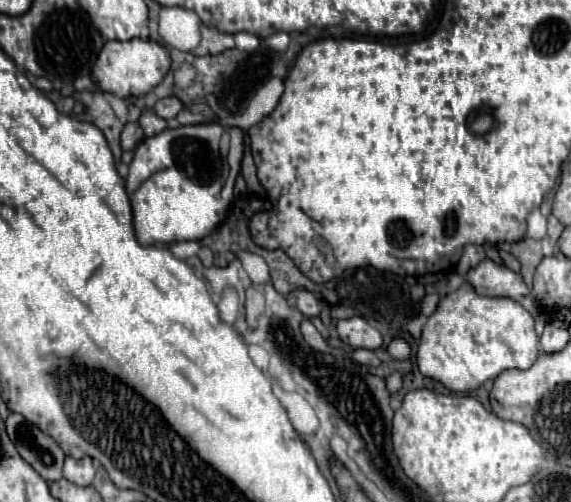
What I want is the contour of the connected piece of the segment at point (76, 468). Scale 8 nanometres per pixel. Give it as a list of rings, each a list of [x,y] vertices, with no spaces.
[[[84,456],[80,460],[66,458],[64,462],[64,478],[78,484],[78,486],[90,486],[94,480],[94,464],[90,456]]]

